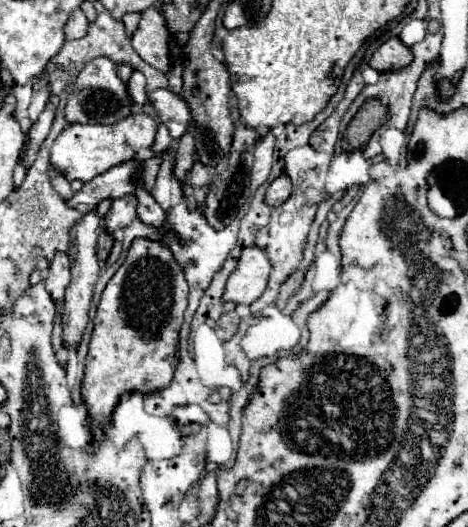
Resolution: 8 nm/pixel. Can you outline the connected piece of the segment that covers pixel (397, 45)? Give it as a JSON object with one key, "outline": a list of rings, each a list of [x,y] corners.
{"outline":[[[389,38],[373,52],[369,66],[375,68],[377,72],[389,72],[389,70],[401,70],[409,66],[411,60],[413,60],[413,54],[401,40]]]}

